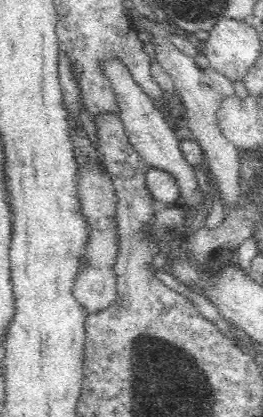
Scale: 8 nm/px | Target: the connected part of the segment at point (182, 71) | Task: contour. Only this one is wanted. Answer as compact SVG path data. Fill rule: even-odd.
M133 19L137 30L148 31L153 36L151 44L155 45L156 60L165 72L171 77L180 107L187 112L186 125L192 132L193 139L199 141L204 152L205 165L209 176L213 179L220 194L220 201L224 208L224 214L229 214L233 208L238 206L241 198L241 184L239 184L239 149L230 143L217 125L216 115L221 109L222 102L227 96L233 96L233 82L226 76L219 74L215 69L209 67L201 70L192 56L187 56L178 50L171 42L171 34L163 29L157 22Z

